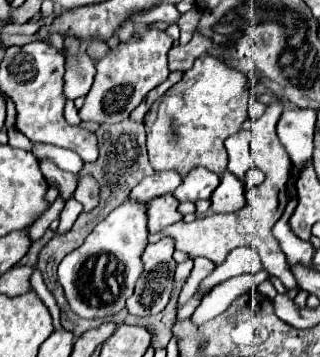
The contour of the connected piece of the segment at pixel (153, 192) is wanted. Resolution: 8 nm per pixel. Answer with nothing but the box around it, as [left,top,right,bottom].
[131,170,183,202]

